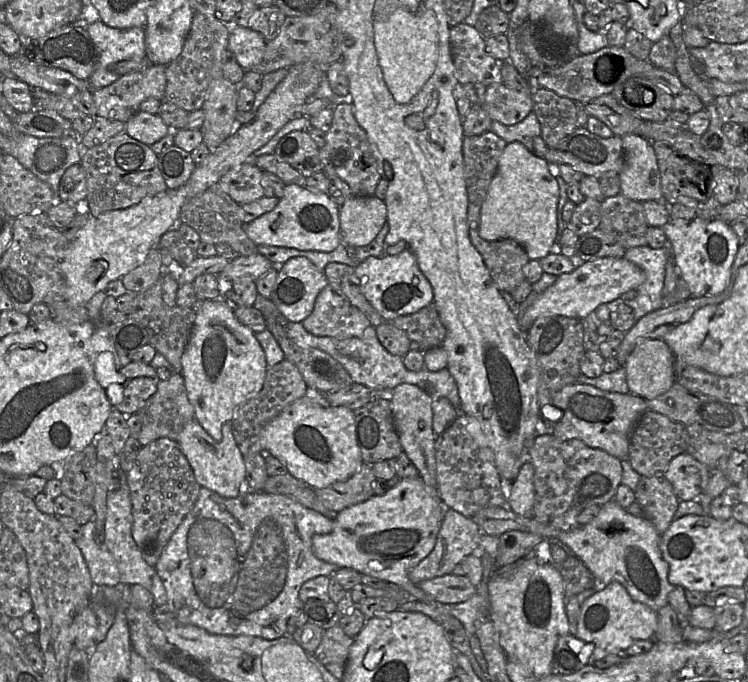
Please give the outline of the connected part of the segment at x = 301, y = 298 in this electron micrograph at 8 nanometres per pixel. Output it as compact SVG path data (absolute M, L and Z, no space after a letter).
M303 256L288 259L277 266L277 271L270 300L287 320L302 322L311 314L317 295L328 284L324 271Z

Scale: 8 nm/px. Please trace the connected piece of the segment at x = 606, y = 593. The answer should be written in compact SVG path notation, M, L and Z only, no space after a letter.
M614 581L595 592L581 605L575 636L593 644L592 663L609 654L624 652L636 641L654 639L657 626L657 611L633 600L624 586Z

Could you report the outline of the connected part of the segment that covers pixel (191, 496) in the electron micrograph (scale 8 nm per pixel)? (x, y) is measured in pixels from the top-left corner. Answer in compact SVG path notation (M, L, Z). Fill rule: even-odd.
M169 438L142 446L126 479L132 503L132 537L143 559L155 568L172 534L193 508L201 486L179 444Z

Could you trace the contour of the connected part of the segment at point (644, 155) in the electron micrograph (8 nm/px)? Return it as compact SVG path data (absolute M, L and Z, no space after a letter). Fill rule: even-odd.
M639 135L622 136L624 164L619 172L620 194L638 202L665 202L652 143Z

